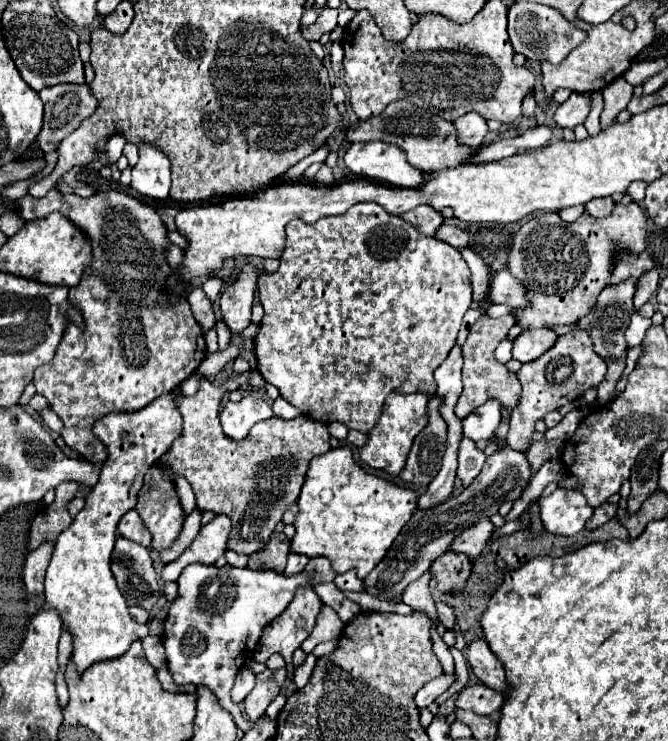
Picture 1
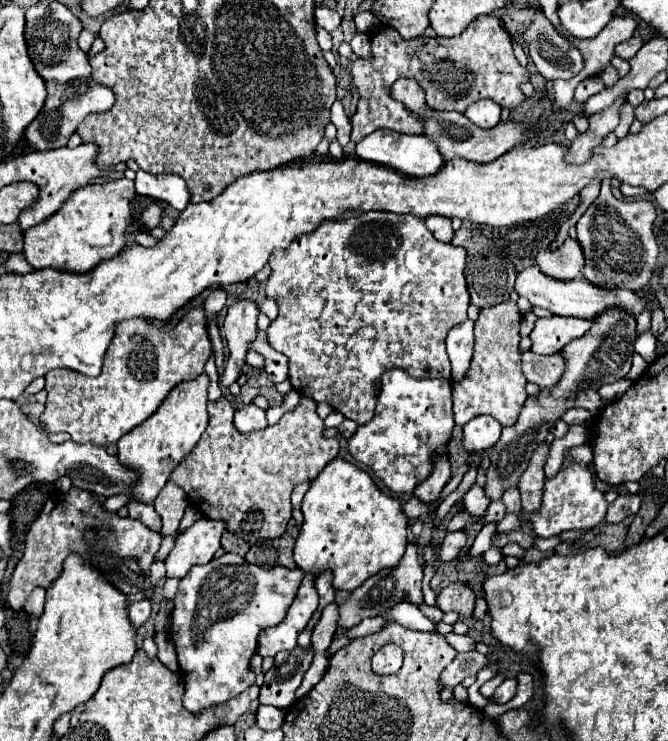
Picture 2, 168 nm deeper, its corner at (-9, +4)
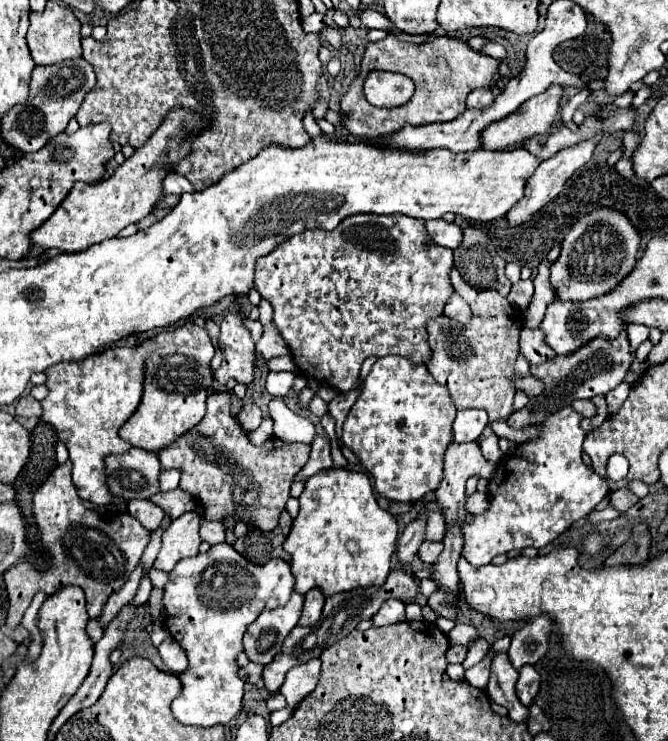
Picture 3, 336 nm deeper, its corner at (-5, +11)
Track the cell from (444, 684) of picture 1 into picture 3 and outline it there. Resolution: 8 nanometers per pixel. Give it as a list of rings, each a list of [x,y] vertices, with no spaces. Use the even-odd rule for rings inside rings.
[[[451,645],[447,649],[447,661],[449,663],[463,663],[467,657],[467,649],[463,645]]]

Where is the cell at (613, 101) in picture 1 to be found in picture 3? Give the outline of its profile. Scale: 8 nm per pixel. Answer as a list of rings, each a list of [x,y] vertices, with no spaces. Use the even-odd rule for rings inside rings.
[[[601,205],[583,215],[563,239],[561,255],[551,267],[551,285],[563,301],[587,301],[611,293],[635,267],[641,231],[621,209]]]

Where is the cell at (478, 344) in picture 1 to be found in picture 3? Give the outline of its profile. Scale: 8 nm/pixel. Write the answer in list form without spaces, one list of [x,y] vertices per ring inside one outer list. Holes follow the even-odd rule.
[[[495,289],[483,291],[477,295],[477,299],[471,303],[471,311],[473,311],[473,319],[469,325],[463,325],[457,329],[457,337],[461,339],[461,343],[457,343],[455,349],[447,349],[447,323],[443,317],[439,317],[437,321],[429,321],[429,345],[433,349],[433,361],[429,361],[427,369],[429,373],[449,389],[449,395],[453,399],[453,405],[457,409],[483,409],[487,411],[489,423],[484,429],[480,437],[480,447],[483,456],[490,461],[501,461],[504,454],[499,448],[498,437],[491,430],[491,424],[499,419],[509,419],[509,415],[513,413],[513,397],[515,397],[515,387],[511,381],[513,375],[513,365],[517,361],[519,355],[519,333],[521,333],[521,321],[517,319],[519,313],[515,307],[509,305],[509,301],[497,293]]]

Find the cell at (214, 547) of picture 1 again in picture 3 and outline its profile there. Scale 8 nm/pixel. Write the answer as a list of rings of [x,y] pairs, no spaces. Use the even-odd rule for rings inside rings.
[[[189,511],[173,519],[167,533],[163,535],[163,545],[153,567],[169,573],[181,559],[195,557],[199,553],[199,545],[203,543],[199,529],[201,529],[201,515],[195,511]]]

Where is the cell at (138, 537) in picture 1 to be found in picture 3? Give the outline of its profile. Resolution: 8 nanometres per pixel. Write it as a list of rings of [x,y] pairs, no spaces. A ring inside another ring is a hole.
[[[131,499],[127,503],[127,513],[133,515],[137,521],[141,521],[141,525],[145,525],[145,529],[157,529],[157,525],[163,519],[163,509],[159,505],[153,505],[147,499]]]

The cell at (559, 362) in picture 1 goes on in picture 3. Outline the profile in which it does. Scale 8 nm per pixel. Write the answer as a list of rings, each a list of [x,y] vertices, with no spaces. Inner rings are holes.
[[[523,329],[519,339],[519,351],[529,361],[529,365],[541,365],[555,359],[553,349],[545,345],[545,337],[539,329]]]

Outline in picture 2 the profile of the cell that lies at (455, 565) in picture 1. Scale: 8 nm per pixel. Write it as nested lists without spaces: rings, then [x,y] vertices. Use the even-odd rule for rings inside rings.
[[[453,584],[441,590],[441,594],[437,596],[437,608],[443,612],[457,612],[463,618],[471,618],[473,616],[473,606],[475,606],[475,594],[471,588],[467,588],[465,584]]]

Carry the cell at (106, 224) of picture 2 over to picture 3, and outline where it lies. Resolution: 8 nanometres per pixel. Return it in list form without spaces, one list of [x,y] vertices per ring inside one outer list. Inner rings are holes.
[[[175,109],[161,129],[135,151],[131,159],[117,167],[117,171],[97,183],[81,183],[77,181],[65,201],[55,209],[53,217],[49,217],[41,227],[31,231],[31,243],[41,249],[61,249],[65,253],[79,253],[87,247],[101,243],[105,239],[117,237],[119,231],[131,223],[137,223],[145,215],[149,215],[161,197],[161,177],[171,171],[171,167],[189,153],[189,135],[193,129],[201,129],[205,121],[195,113],[187,113],[183,109]]]

